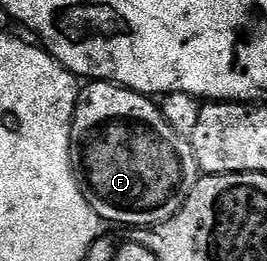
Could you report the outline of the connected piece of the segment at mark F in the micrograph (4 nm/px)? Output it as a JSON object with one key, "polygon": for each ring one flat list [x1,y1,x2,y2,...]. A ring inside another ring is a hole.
{"polygon":[[105,80,85,83,79,89,72,119,72,170,86,202,90,202,101,221,127,226,151,226,169,220,184,205,201,175,191,139,170,130,149,97]]}

